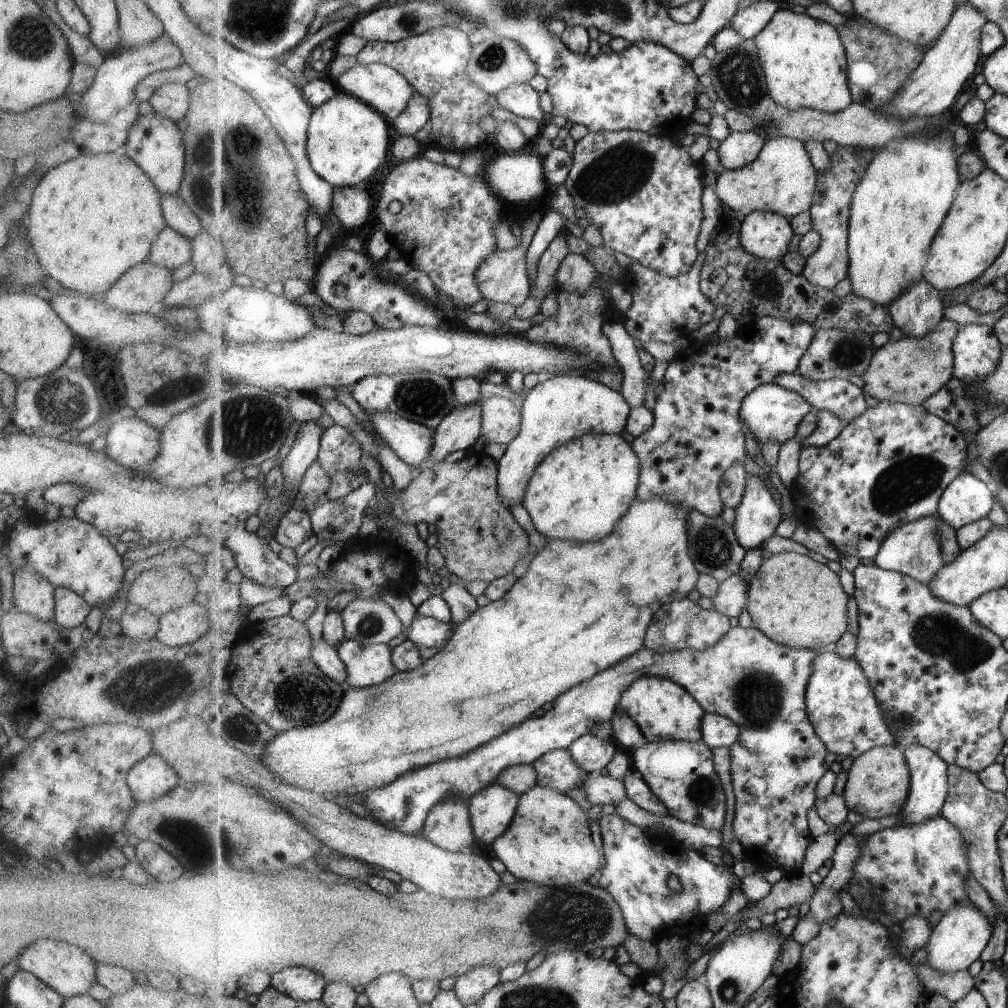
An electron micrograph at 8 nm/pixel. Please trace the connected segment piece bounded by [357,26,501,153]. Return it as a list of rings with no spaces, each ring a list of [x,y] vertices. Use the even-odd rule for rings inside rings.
[[[442,26],[397,42],[369,41],[357,58],[364,65],[383,63],[403,74],[419,93],[430,100],[431,132],[436,135],[430,141],[444,150],[462,153],[468,149],[477,149],[485,144],[485,140],[489,140],[489,133],[479,126],[479,122],[481,118],[489,116],[494,107],[501,108],[497,95],[492,96],[479,88],[468,76],[468,62],[473,47],[461,28]],[[491,97],[496,101],[495,106],[489,103]]]

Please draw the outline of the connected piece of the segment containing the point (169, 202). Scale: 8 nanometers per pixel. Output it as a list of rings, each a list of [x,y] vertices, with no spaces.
[[[160,194],[160,209],[166,225],[191,240],[201,229],[200,220],[189,210],[183,199],[175,194]]]

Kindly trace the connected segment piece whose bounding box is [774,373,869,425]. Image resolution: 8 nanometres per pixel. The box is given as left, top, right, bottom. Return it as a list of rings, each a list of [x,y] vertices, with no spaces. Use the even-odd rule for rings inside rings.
[[[785,373],[780,374],[774,382],[801,393],[815,409],[834,412],[846,425],[869,408],[862,388],[855,386],[849,379],[812,381],[798,373]]]

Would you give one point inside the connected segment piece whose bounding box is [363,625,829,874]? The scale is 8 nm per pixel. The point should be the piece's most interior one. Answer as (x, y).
(761, 685)

